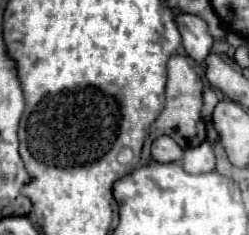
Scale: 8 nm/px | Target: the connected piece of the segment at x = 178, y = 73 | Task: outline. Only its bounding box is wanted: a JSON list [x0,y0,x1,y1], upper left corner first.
[150,54,206,148]

